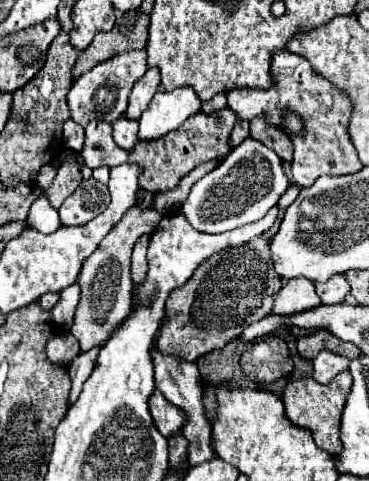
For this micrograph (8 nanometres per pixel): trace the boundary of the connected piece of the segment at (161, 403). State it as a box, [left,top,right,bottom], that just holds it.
[148,390,186,436]

